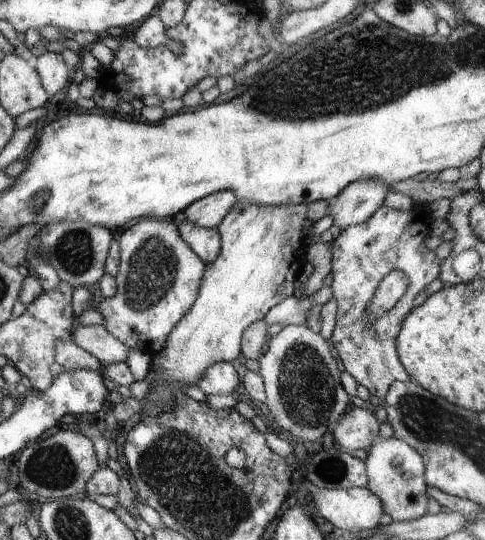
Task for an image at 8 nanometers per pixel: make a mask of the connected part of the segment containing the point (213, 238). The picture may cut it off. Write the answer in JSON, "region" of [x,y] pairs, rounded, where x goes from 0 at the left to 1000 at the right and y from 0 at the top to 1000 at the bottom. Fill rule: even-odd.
{"region":[[[375,404],[369,411],[369,428],[392,452],[392,457],[408,470],[410,480],[425,491],[435,491],[447,472],[456,469],[456,443],[445,424],[423,424],[410,417],[398,417]]]}

